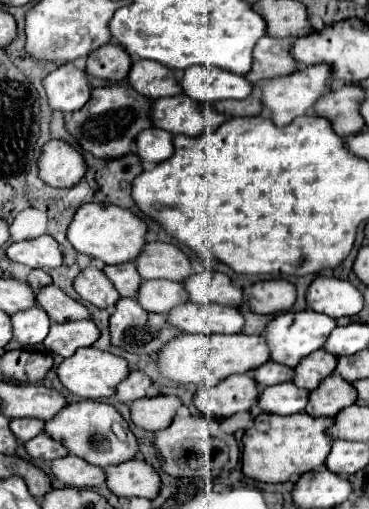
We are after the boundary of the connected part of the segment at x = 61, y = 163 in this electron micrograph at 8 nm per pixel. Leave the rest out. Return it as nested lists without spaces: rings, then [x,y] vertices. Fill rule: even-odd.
[[[52,139],[44,145],[38,167],[40,177],[52,187],[74,187],[88,171],[84,157],[68,141],[60,139]]]

